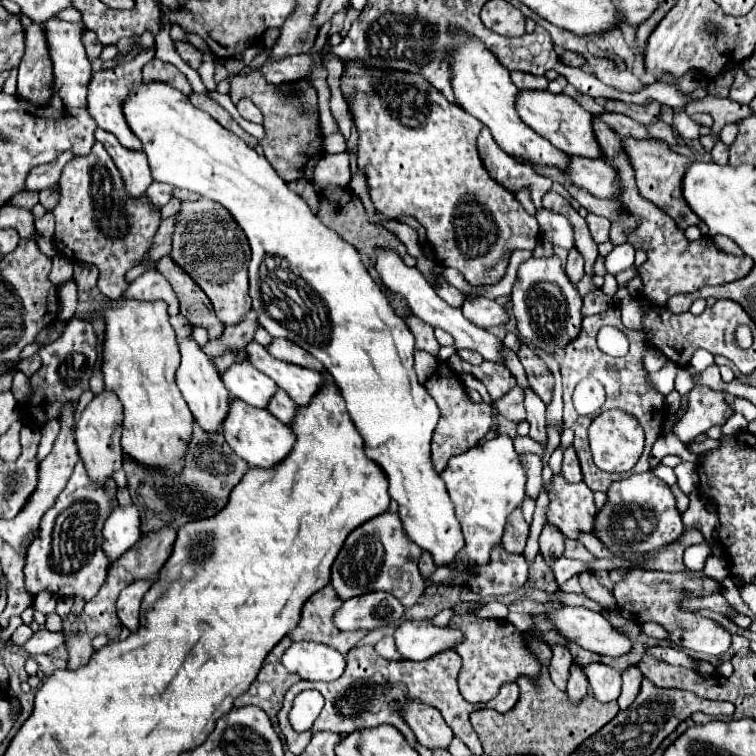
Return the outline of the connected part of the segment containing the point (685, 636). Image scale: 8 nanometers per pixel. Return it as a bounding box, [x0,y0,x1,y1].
[613,569,731,656]

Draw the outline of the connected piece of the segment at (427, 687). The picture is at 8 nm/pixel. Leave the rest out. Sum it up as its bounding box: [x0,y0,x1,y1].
[277,645,519,755]

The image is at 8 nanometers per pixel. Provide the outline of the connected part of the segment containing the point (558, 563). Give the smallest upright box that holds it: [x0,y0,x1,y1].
[552,556,590,587]

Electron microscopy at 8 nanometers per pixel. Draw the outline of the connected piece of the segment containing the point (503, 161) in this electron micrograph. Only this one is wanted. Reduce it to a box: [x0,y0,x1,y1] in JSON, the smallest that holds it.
[477,127,553,209]

